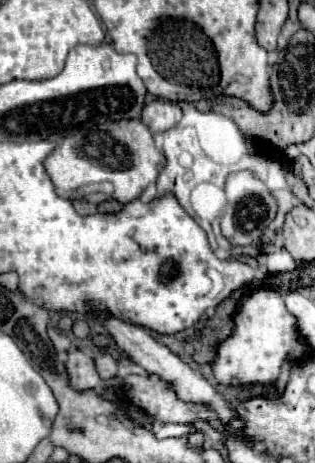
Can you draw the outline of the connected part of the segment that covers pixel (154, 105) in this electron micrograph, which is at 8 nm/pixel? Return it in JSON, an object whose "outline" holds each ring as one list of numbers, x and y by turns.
{"outline":[[153,100,151,104,145,104,141,110,141,122,145,126,149,126,153,132,163,132,169,130,171,126,175,126,175,122,179,122,181,118,181,108,173,102,165,102,165,100]]}

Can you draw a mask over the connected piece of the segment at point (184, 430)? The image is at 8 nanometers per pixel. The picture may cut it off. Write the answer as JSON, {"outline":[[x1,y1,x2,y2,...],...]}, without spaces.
{"outline":[[163,424,155,434,159,438,171,438,171,436,187,436,191,432,191,426,187,424]]}

